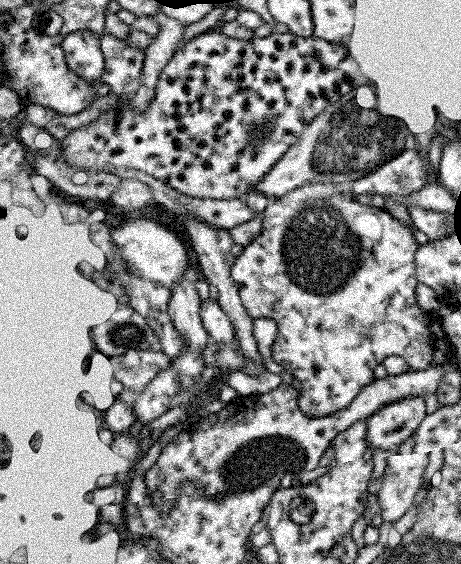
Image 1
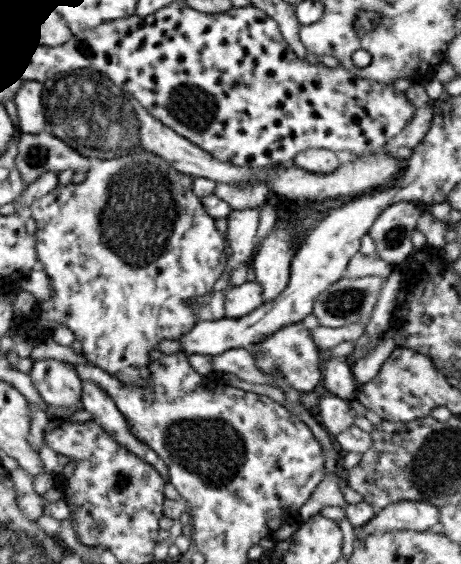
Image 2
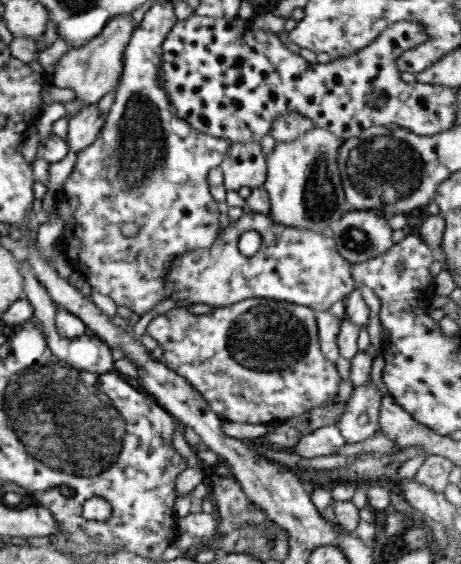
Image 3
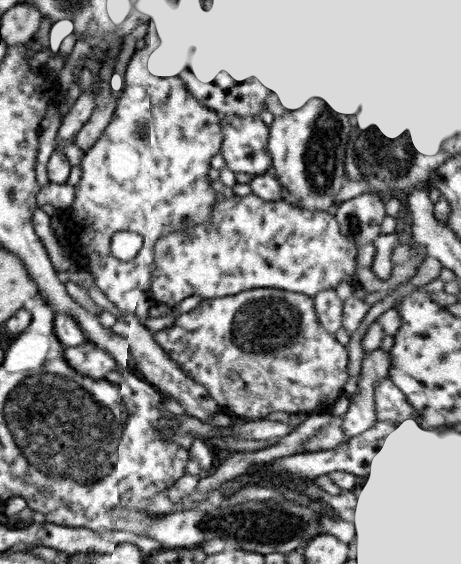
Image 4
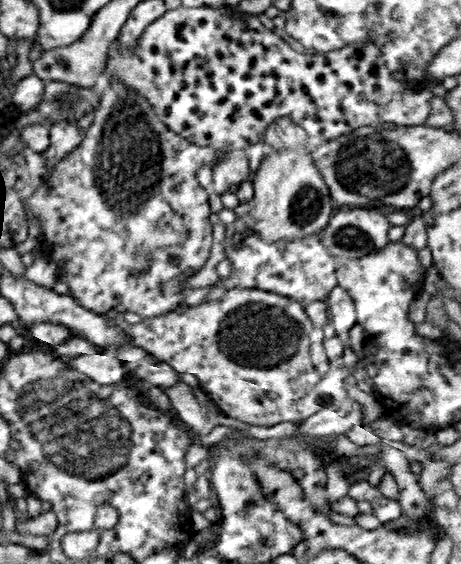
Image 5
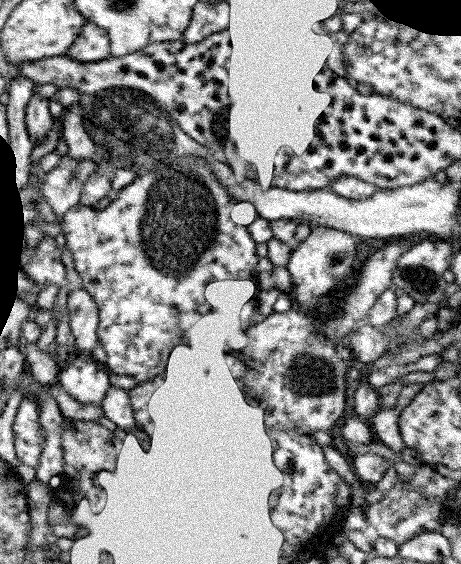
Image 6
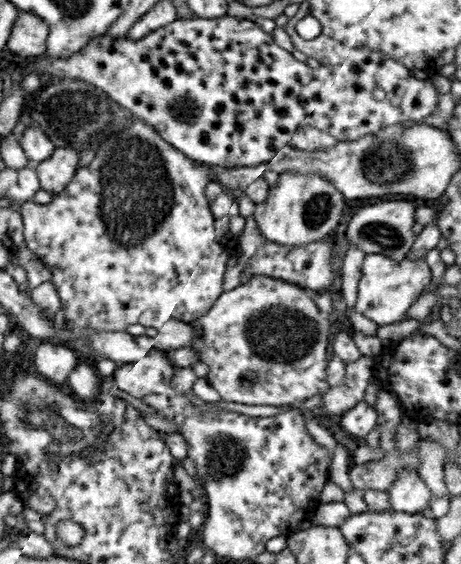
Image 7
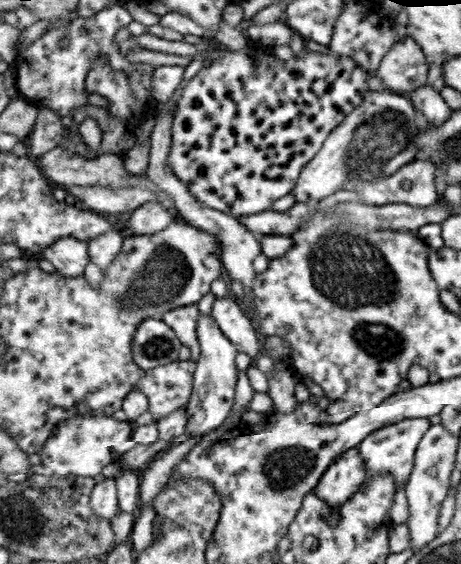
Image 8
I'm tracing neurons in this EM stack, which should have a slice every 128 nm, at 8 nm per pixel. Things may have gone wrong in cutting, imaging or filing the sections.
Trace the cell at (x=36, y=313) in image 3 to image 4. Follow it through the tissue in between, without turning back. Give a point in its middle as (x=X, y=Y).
(x=88, y=360)

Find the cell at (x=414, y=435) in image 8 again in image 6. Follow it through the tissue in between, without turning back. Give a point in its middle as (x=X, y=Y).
(x=88, y=382)

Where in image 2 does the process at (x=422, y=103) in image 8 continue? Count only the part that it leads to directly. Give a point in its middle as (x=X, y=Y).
(x=31, y=116)

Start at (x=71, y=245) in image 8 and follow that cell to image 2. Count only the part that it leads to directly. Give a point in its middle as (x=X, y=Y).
(x=392, y=231)

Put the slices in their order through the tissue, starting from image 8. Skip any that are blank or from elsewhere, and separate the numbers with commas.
8, 1, 2, 6, 7, 5, 3, 4

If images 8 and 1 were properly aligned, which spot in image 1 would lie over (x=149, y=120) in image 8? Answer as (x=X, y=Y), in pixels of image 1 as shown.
(x=131, y=106)

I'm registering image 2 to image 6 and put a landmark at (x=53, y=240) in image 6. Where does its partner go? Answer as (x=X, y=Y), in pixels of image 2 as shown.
(x=17, y=226)

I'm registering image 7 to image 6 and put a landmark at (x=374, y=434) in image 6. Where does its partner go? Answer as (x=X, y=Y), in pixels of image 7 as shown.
(x=355, y=390)

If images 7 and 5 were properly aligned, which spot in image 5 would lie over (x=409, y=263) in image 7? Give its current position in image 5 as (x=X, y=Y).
(x=391, y=268)

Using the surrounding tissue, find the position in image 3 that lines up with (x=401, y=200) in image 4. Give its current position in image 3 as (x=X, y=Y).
(x=400, y=212)

